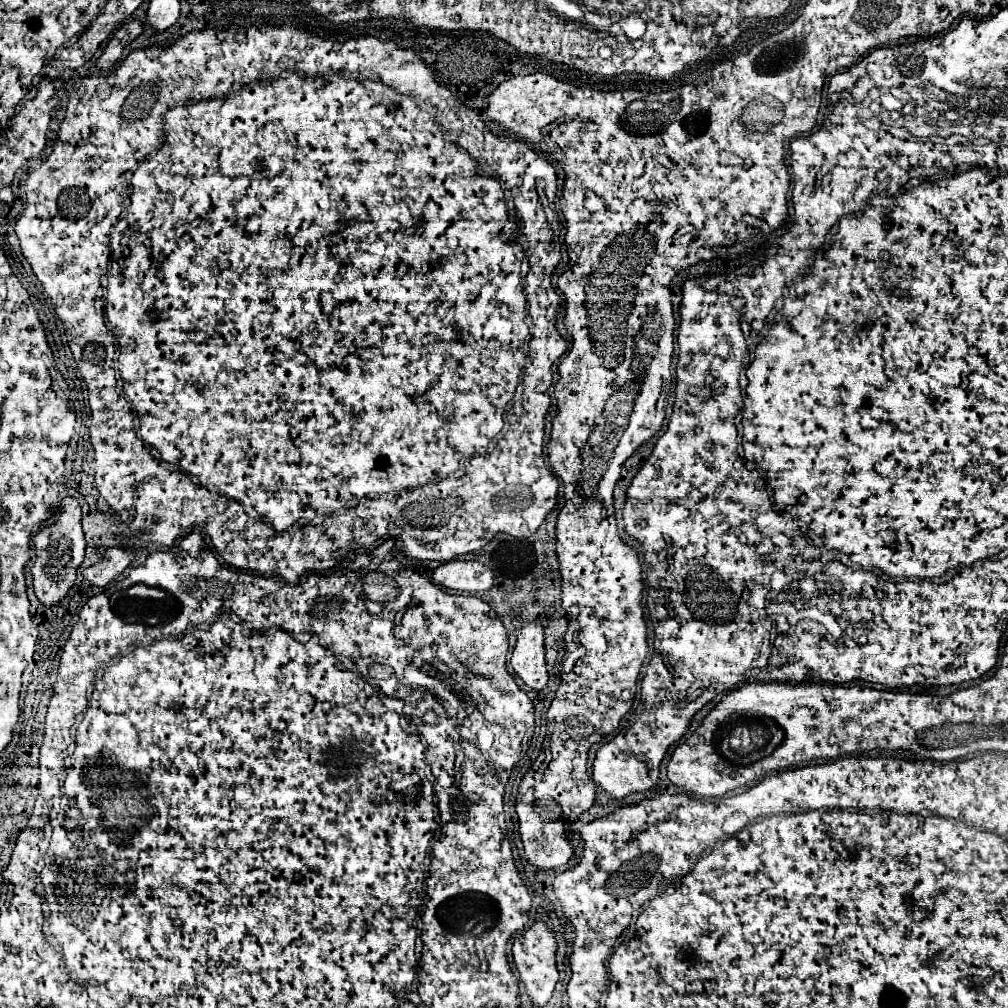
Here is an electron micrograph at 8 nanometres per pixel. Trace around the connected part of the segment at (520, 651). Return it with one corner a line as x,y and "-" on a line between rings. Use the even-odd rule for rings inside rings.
529,622
519,630
517,646
513,648
511,656
513,670
525,682
525,686
533,690
541,690
549,680
545,668
543,640
545,640
545,628
539,622

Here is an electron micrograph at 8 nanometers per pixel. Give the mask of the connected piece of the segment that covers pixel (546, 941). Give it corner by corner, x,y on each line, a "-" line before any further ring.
535,922
529,926
521,936
513,942
513,960
519,972
519,980
525,984
525,992
535,1004
545,1004
557,984
557,966
555,966
555,952
557,952
557,936
545,934
545,922

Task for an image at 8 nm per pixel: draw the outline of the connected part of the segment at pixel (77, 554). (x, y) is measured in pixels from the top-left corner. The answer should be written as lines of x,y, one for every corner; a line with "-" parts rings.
65,498
63,506
65,506
63,514
59,514
57,522
43,528
35,536
35,562
33,562
31,574
33,574
35,596
39,598
39,602
45,608
57,606
67,596
67,592
73,588
75,578
77,578
77,568
83,562
81,556
85,554
85,536
83,536
83,528
81,528
81,508
79,508
77,500
73,500
73,498

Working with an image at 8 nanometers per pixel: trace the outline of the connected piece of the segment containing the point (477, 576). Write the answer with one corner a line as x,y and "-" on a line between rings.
451,560
433,570
439,586
459,592
485,592
493,586
493,578
493,570
477,560

